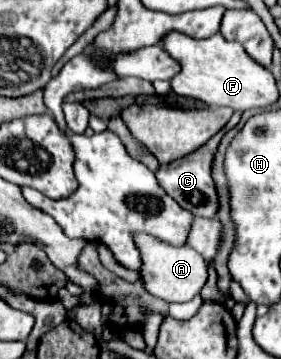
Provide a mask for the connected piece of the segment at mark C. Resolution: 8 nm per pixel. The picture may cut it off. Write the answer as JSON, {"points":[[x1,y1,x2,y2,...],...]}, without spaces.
{"points":[[235,113,231,117,231,121,213,137,209,139,203,147,199,147,195,153,191,153,189,157,185,159,177,159,173,163,167,163,167,165,159,165,159,169,155,171,155,177,159,181,159,185,165,189,165,193,169,193,169,197,173,197,183,209,189,209,193,211,195,215,199,217,215,217,217,213,217,195,215,195,215,183,211,179,211,157,223,137,223,133,227,129,231,129,235,123,239,121,239,115]]}

